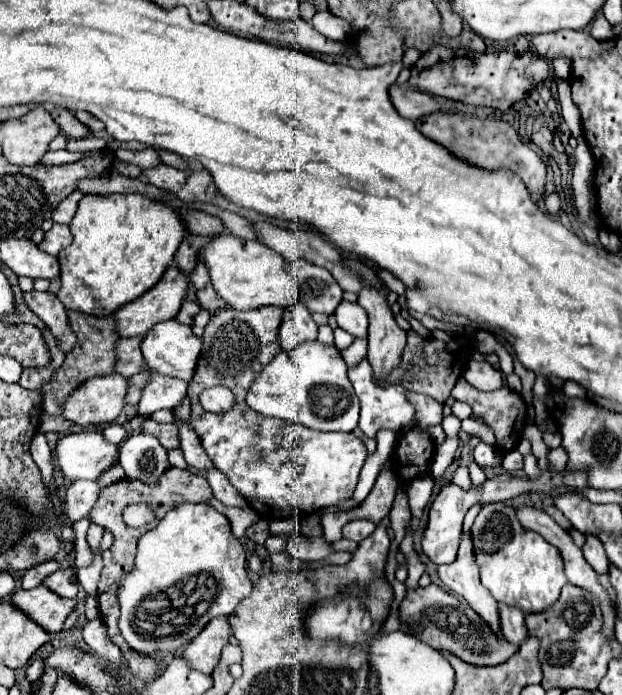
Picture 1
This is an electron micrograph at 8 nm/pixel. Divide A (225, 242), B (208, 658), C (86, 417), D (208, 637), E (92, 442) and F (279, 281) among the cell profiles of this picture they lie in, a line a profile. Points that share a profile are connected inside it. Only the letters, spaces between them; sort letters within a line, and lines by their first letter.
A F
B D
C
E

